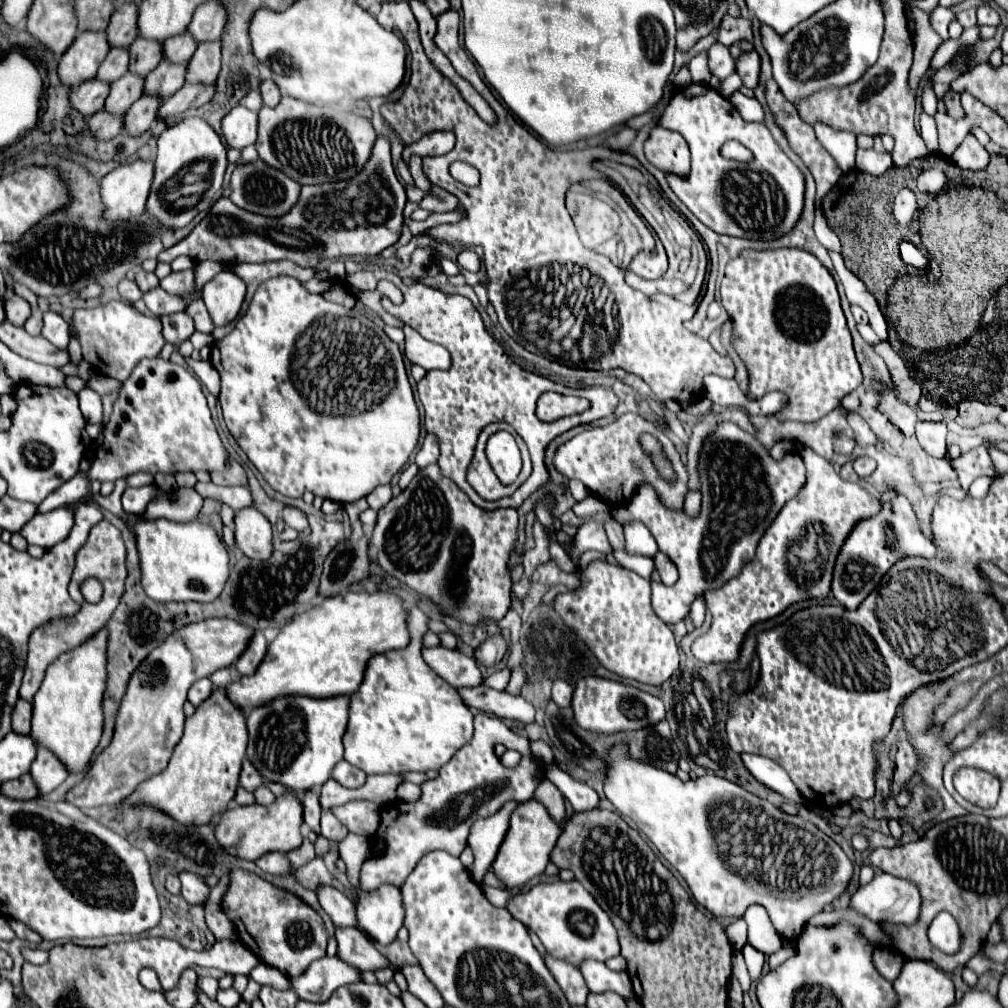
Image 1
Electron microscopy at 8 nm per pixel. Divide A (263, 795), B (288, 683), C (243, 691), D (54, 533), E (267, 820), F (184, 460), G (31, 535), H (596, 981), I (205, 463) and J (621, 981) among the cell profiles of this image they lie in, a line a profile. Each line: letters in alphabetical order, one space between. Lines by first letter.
A
B C
D G
E
F I
H J

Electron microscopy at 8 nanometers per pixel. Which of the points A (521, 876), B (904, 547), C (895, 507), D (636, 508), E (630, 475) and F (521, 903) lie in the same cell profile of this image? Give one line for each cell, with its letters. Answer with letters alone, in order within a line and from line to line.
A
B C
D
E
F

